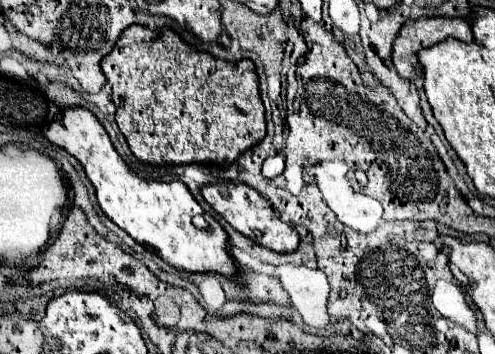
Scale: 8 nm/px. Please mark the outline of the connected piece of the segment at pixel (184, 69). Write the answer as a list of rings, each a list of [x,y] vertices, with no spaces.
[[[143,25],[127,27],[113,51],[101,61],[103,75],[113,89],[117,107],[115,121],[125,135],[131,153],[151,165],[215,165],[227,169],[241,153],[265,137],[265,109],[259,97],[259,83],[251,61],[227,63],[207,53],[191,51],[171,29],[149,31]]]

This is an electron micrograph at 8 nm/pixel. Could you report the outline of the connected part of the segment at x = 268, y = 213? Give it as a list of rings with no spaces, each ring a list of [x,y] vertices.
[[[213,183],[209,187],[201,187],[201,195],[233,229],[237,229],[251,241],[255,241],[271,251],[277,251],[277,253],[293,253],[299,247],[301,237],[295,231],[295,227],[283,223],[275,215],[271,203],[265,197],[261,197],[255,189],[251,189],[243,183],[227,183],[227,185]]]

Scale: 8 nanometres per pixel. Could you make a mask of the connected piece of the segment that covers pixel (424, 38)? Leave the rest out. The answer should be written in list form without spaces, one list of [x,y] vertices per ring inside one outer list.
[[[431,17],[431,19],[409,19],[401,27],[393,43],[393,65],[403,79],[421,77],[421,67],[417,63],[417,51],[431,47],[447,37],[461,39],[465,43],[473,41],[471,27],[465,19]]]

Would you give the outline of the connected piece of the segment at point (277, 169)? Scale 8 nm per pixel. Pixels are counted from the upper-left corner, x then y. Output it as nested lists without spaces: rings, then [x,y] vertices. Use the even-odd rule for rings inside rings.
[[[271,155],[271,157],[265,159],[261,173],[263,173],[265,179],[273,179],[273,177],[277,177],[277,175],[283,173],[283,167],[285,167],[285,157],[281,157],[281,155]]]

